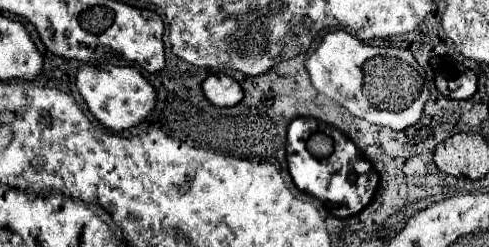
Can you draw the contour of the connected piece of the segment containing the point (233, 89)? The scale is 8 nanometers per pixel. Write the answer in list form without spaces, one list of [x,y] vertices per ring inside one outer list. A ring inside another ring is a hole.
[[[225,73],[209,75],[203,81],[203,93],[217,107],[233,107],[243,99],[241,85]]]

